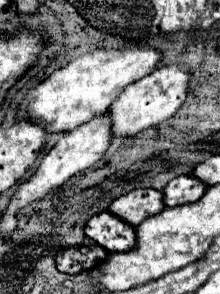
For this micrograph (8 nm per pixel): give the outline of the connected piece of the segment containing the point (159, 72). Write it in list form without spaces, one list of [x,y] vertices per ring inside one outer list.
[[[168,64],[162,68],[156,68],[156,72],[148,74],[144,80],[138,80],[130,84],[112,104],[110,116],[112,116],[112,134],[114,136],[134,136],[146,128],[152,128],[170,116],[176,114],[176,110],[184,104],[184,92],[190,84],[190,68],[188,64]]]

